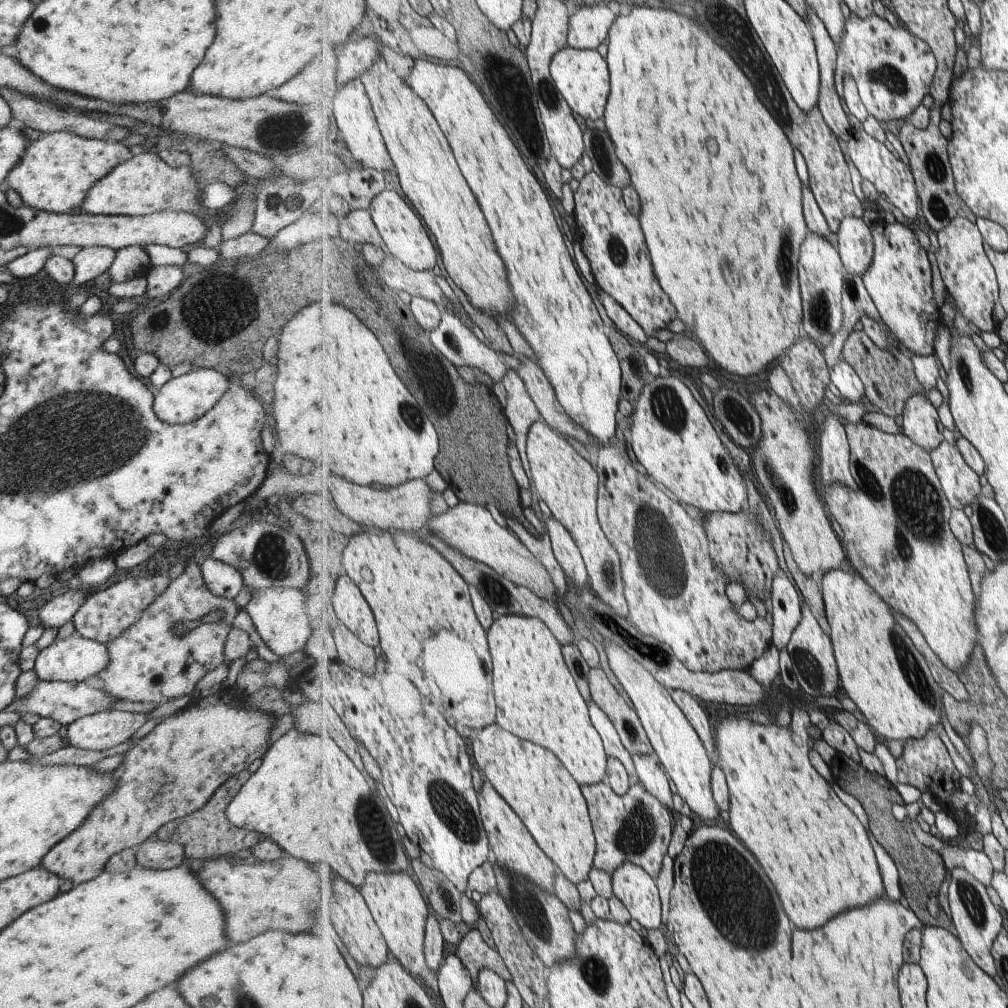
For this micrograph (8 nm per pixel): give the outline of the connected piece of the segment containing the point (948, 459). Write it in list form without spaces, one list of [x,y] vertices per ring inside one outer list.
[[[943,441],[938,449],[931,452],[931,456],[952,506],[962,509],[973,504],[981,494],[981,478],[966,463],[959,447]]]

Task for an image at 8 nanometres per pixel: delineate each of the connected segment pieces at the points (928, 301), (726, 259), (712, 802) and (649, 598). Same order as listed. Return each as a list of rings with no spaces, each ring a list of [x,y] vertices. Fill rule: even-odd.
[[[877,222],[874,234],[874,261],[863,276],[871,298],[875,301],[884,322],[898,336],[909,352],[935,357],[935,340],[942,320],[933,292],[933,270],[929,264],[928,250],[919,242],[912,226],[899,222],[888,225]]]
[[[644,5],[633,7],[629,14],[621,14],[615,19],[608,36],[607,62],[610,67],[612,91],[604,116],[606,130],[615,142],[616,153],[633,176],[633,184],[641,196],[643,204],[643,230],[647,234],[647,244],[654,269],[661,286],[671,296],[678,318],[685,324],[688,333],[702,342],[710,358],[715,358],[723,368],[739,376],[755,376],[769,364],[775,362],[789,346],[793,346],[801,336],[804,326],[802,288],[800,287],[799,266],[803,243],[810,232],[804,209],[804,186],[795,166],[794,143],[787,136],[782,123],[767,110],[761,102],[759,92],[753,82],[745,76],[741,66],[731,58],[731,54],[719,46],[691,16],[680,14],[660,6],[650,8]]]
[[[604,638],[604,644],[609,666],[630,697],[656,750],[655,754],[665,766],[678,794],[700,818],[716,820],[721,810],[712,790],[712,773],[715,766],[698,731],[682,707],[675,702],[672,691],[663,686],[647,668],[613,639]]]
[[[632,414],[623,419],[620,418],[620,424],[618,426],[617,439],[618,443],[615,446],[605,446],[598,451],[598,460],[596,469],[598,470],[599,476],[602,482],[602,488],[600,490],[600,497],[598,498],[598,513],[600,521],[602,522],[603,530],[606,531],[607,538],[614,544],[614,547],[618,550],[622,562],[622,579],[624,580],[624,591],[626,597],[629,599],[631,620],[633,626],[636,626],[640,631],[645,633],[647,636],[656,638],[659,642],[663,642],[664,645],[668,646],[671,654],[676,655],[681,659],[681,662],[685,664],[689,670],[698,671],[699,673],[718,673],[722,670],[736,670],[736,671],[749,671],[752,664],[761,658],[768,647],[772,645],[774,640],[774,626],[769,624],[769,620],[763,616],[757,616],[755,620],[745,620],[741,614],[739,614],[738,607],[733,605],[733,602],[729,600],[727,596],[727,586],[729,586],[730,578],[725,574],[723,569],[720,569],[716,565],[716,560],[712,555],[710,549],[710,542],[703,526],[703,522],[699,518],[695,519],[692,515],[692,511],[689,511],[683,504],[669,494],[665,489],[662,489],[657,482],[651,480],[645,473],[641,472],[640,468],[635,466],[635,459],[629,449],[629,444],[623,439],[623,432],[625,428],[632,424]]]

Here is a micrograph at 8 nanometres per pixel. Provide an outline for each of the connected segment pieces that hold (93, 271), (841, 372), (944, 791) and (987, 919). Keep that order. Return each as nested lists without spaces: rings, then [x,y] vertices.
[[[81,247],[71,258],[74,268],[73,286],[88,286],[94,278],[101,276],[113,262],[114,253],[104,247]]]
[[[843,358],[834,368],[830,368],[833,384],[841,392],[842,401],[859,403],[866,396],[866,386],[860,374]]]
[[[937,728],[931,729],[925,737],[920,739],[909,739],[903,744],[903,756],[897,760],[899,762],[899,776],[901,776],[901,782],[907,782],[907,784],[913,784],[917,786],[921,792],[929,792],[929,794],[939,803],[941,808],[955,817],[963,832],[967,828],[973,828],[970,823],[970,818],[965,811],[964,807],[958,809],[953,806],[951,798],[957,794],[957,792],[965,792],[962,788],[963,774],[957,770],[945,742],[941,740]]]
[[[957,867],[952,871],[951,884],[949,885],[948,897],[951,907],[950,917],[953,920],[958,937],[966,946],[967,952],[978,962],[983,970],[992,977],[997,974],[995,959],[992,948],[995,939],[1003,930],[1003,914],[998,906],[995,906],[987,894],[987,885],[979,882],[965,867]]]

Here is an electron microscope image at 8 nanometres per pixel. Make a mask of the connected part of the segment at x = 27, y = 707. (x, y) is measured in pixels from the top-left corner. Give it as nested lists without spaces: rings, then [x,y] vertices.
[[[41,681],[35,688],[22,699],[11,701],[5,710],[27,714],[34,712],[41,717],[49,717],[56,720],[61,726],[67,726],[78,718],[85,715],[92,715],[99,711],[109,709],[109,706],[116,701],[115,697],[107,694],[103,689],[91,688],[81,681],[80,683],[70,683],[69,681]]]

